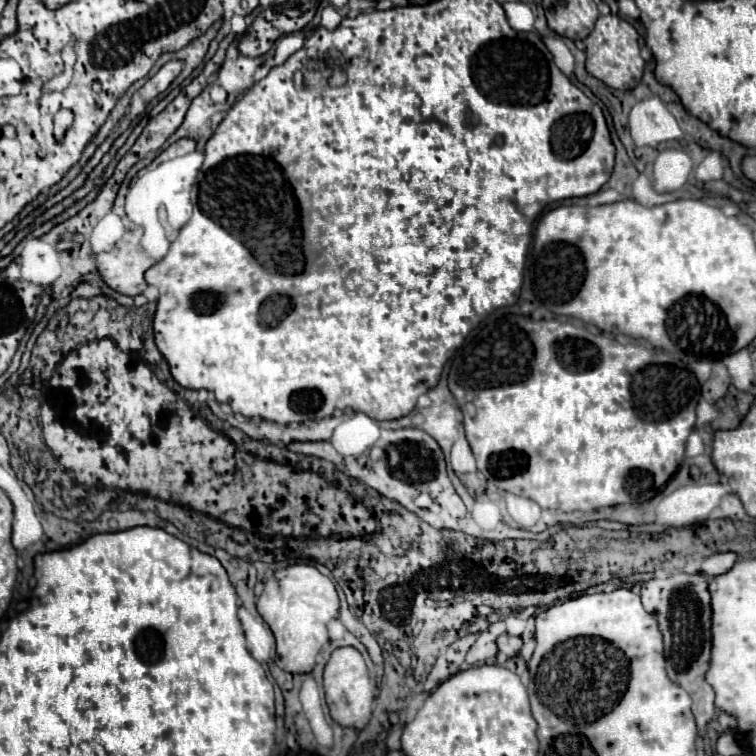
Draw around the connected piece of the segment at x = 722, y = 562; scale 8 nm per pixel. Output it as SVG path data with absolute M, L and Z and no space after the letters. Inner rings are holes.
M719 552L713 554L711 558L707 558L701 564L701 572L707 572L707 576L717 576L717 574L725 574L733 568L733 564L739 560L737 552Z

